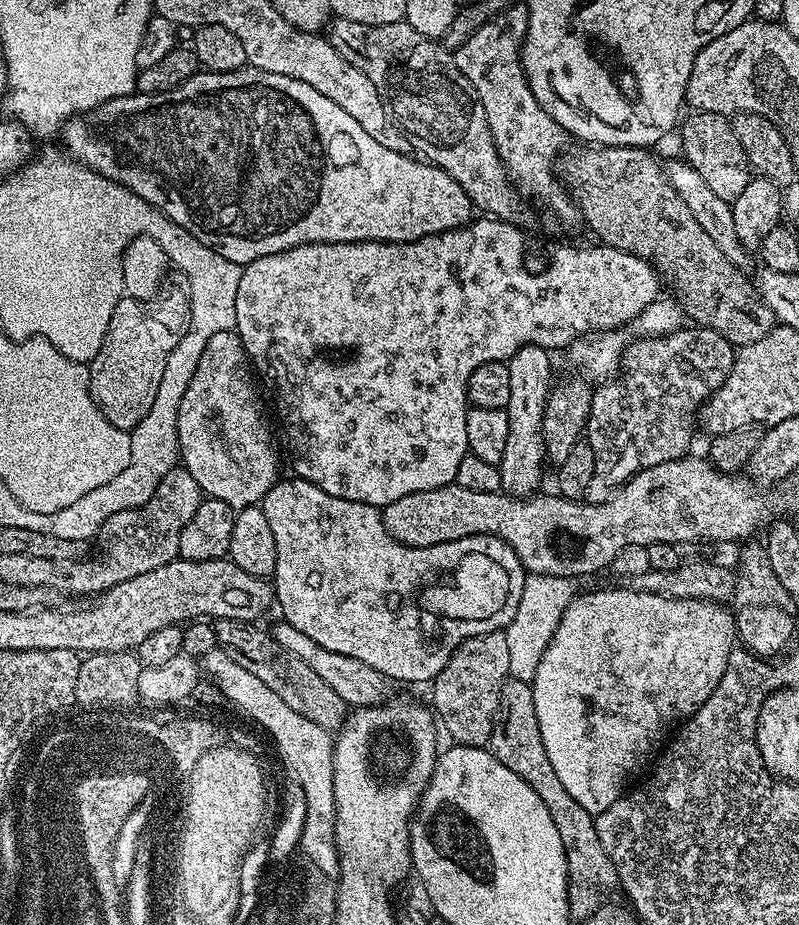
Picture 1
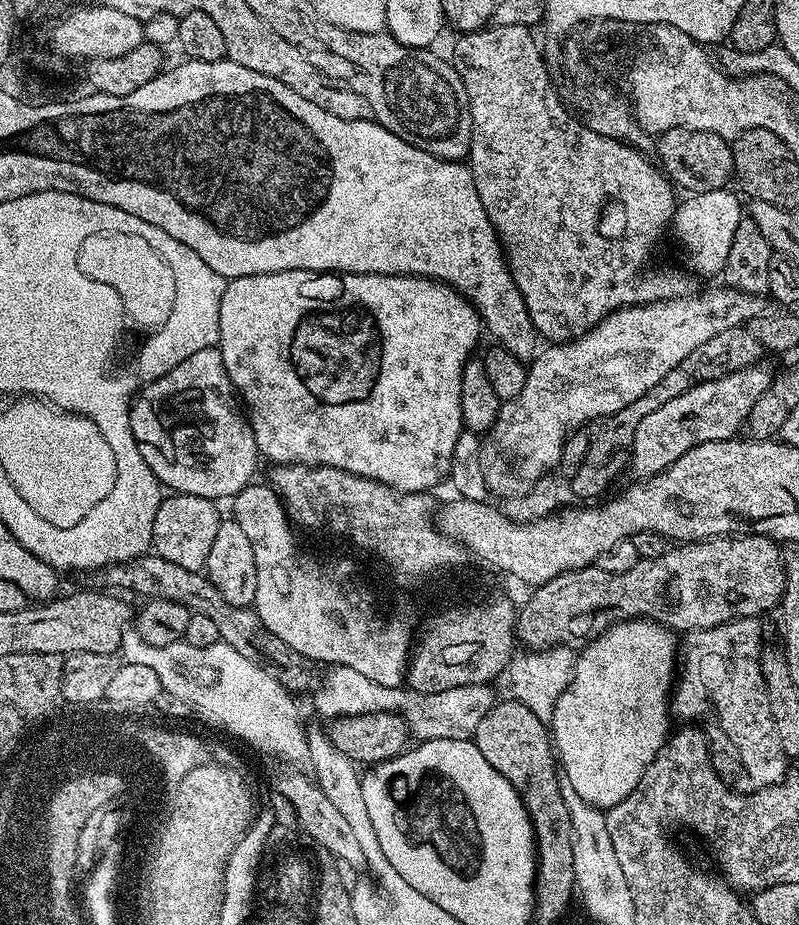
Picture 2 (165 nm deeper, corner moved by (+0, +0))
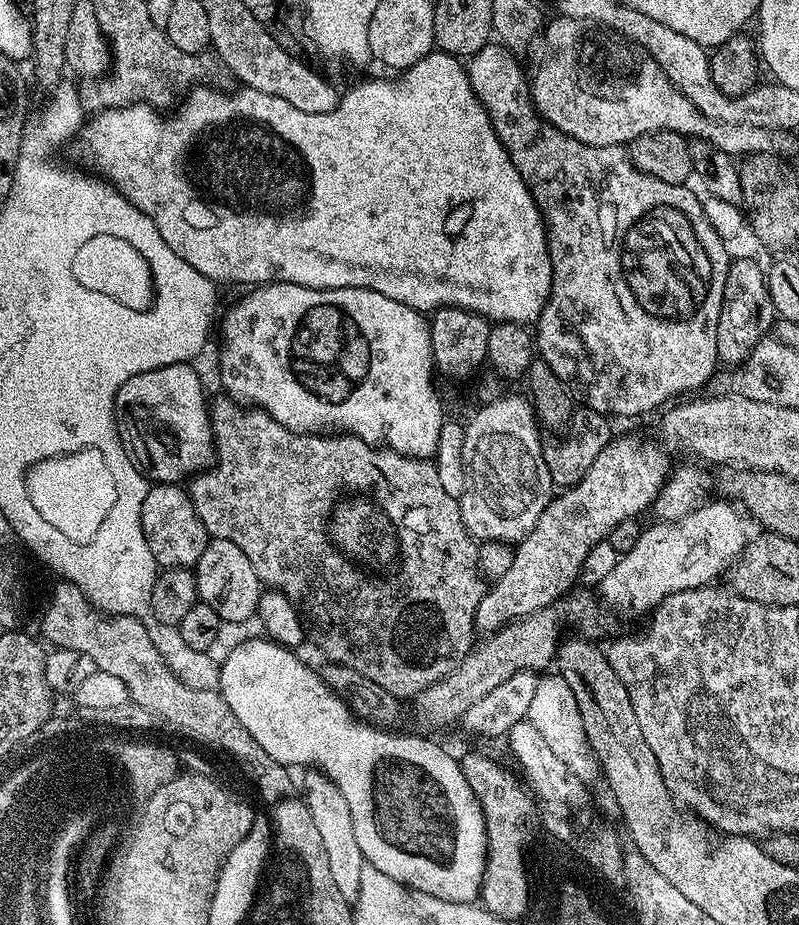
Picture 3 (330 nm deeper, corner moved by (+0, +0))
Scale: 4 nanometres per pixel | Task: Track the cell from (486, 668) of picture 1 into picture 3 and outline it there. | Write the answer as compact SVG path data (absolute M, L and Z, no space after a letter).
M231 398L223 399L213 399L210 404L214 463L207 470L192 476L186 488L209 537L234 542L242 554L250 558L250 566L254 566L261 585L282 593L300 609L311 631L312 628L316 631L320 648L331 663L358 670L358 674L370 678L370 682L378 682L382 690L390 690L390 694L398 698L415 698L426 686L453 672L472 651L477 639L476 611L486 591L486 580L481 575L477 541L472 539L462 522L459 499L442 490L435 463L431 459L403 456L392 448L367 444L357 436L291 432L261 408L241 404Z

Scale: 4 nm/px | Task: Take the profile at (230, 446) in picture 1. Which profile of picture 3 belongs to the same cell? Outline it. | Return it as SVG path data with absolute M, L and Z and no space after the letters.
M183 362L138 374L116 395L116 428L125 450L149 481L180 484L213 461L210 400L204 397L204 384L192 367Z

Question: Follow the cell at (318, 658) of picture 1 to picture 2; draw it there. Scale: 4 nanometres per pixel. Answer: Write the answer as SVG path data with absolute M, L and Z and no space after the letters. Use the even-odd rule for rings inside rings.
M331 665L324 676L324 689L316 700L316 708L327 718L361 716L371 712L397 712L408 724L408 731L417 741L467 740L475 737L478 722L497 703L498 696L487 684L458 686L441 692L414 692L407 686L391 688L366 678L350 666ZM417 736L417 737L416 737Z

